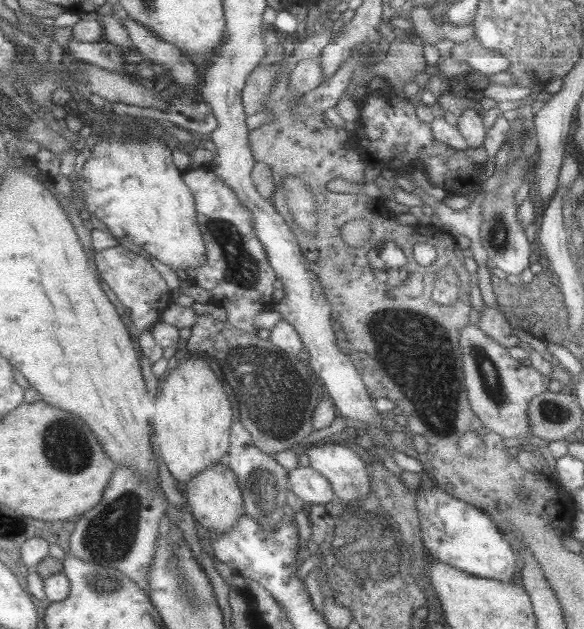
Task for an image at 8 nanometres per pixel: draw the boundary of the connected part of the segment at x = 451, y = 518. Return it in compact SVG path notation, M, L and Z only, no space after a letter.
M435 485L433 489L419 488L419 510L425 532L425 543L432 558L452 567L470 572L479 578L506 582L512 581L516 570L516 556L510 542L502 536L498 526L478 505L453 496L446 489Z

